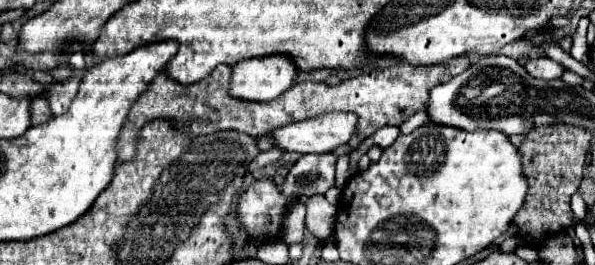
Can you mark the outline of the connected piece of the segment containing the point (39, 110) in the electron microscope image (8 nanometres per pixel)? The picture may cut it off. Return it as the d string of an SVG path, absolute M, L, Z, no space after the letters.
M40 97L33 100L31 103L32 126L43 125L52 117L46 98Z

